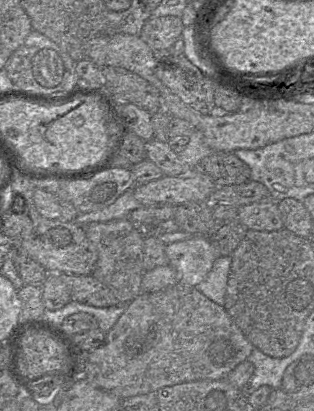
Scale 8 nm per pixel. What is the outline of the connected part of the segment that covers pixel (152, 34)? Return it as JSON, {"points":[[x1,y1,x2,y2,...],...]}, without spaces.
{"points":[[179,16,150,17,139,36,154,51,168,51,182,37,184,28]]}

